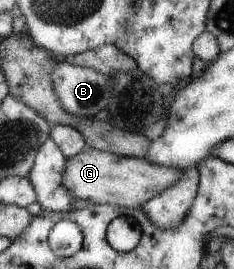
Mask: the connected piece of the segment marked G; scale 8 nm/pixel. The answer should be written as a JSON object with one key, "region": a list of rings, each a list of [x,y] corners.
{"region":[[[84,147],[76,155],[66,158],[62,185],[75,199],[88,199],[90,204],[110,204],[121,208],[140,208],[153,195],[175,184],[183,170],[156,165],[146,158],[117,156]]]}

